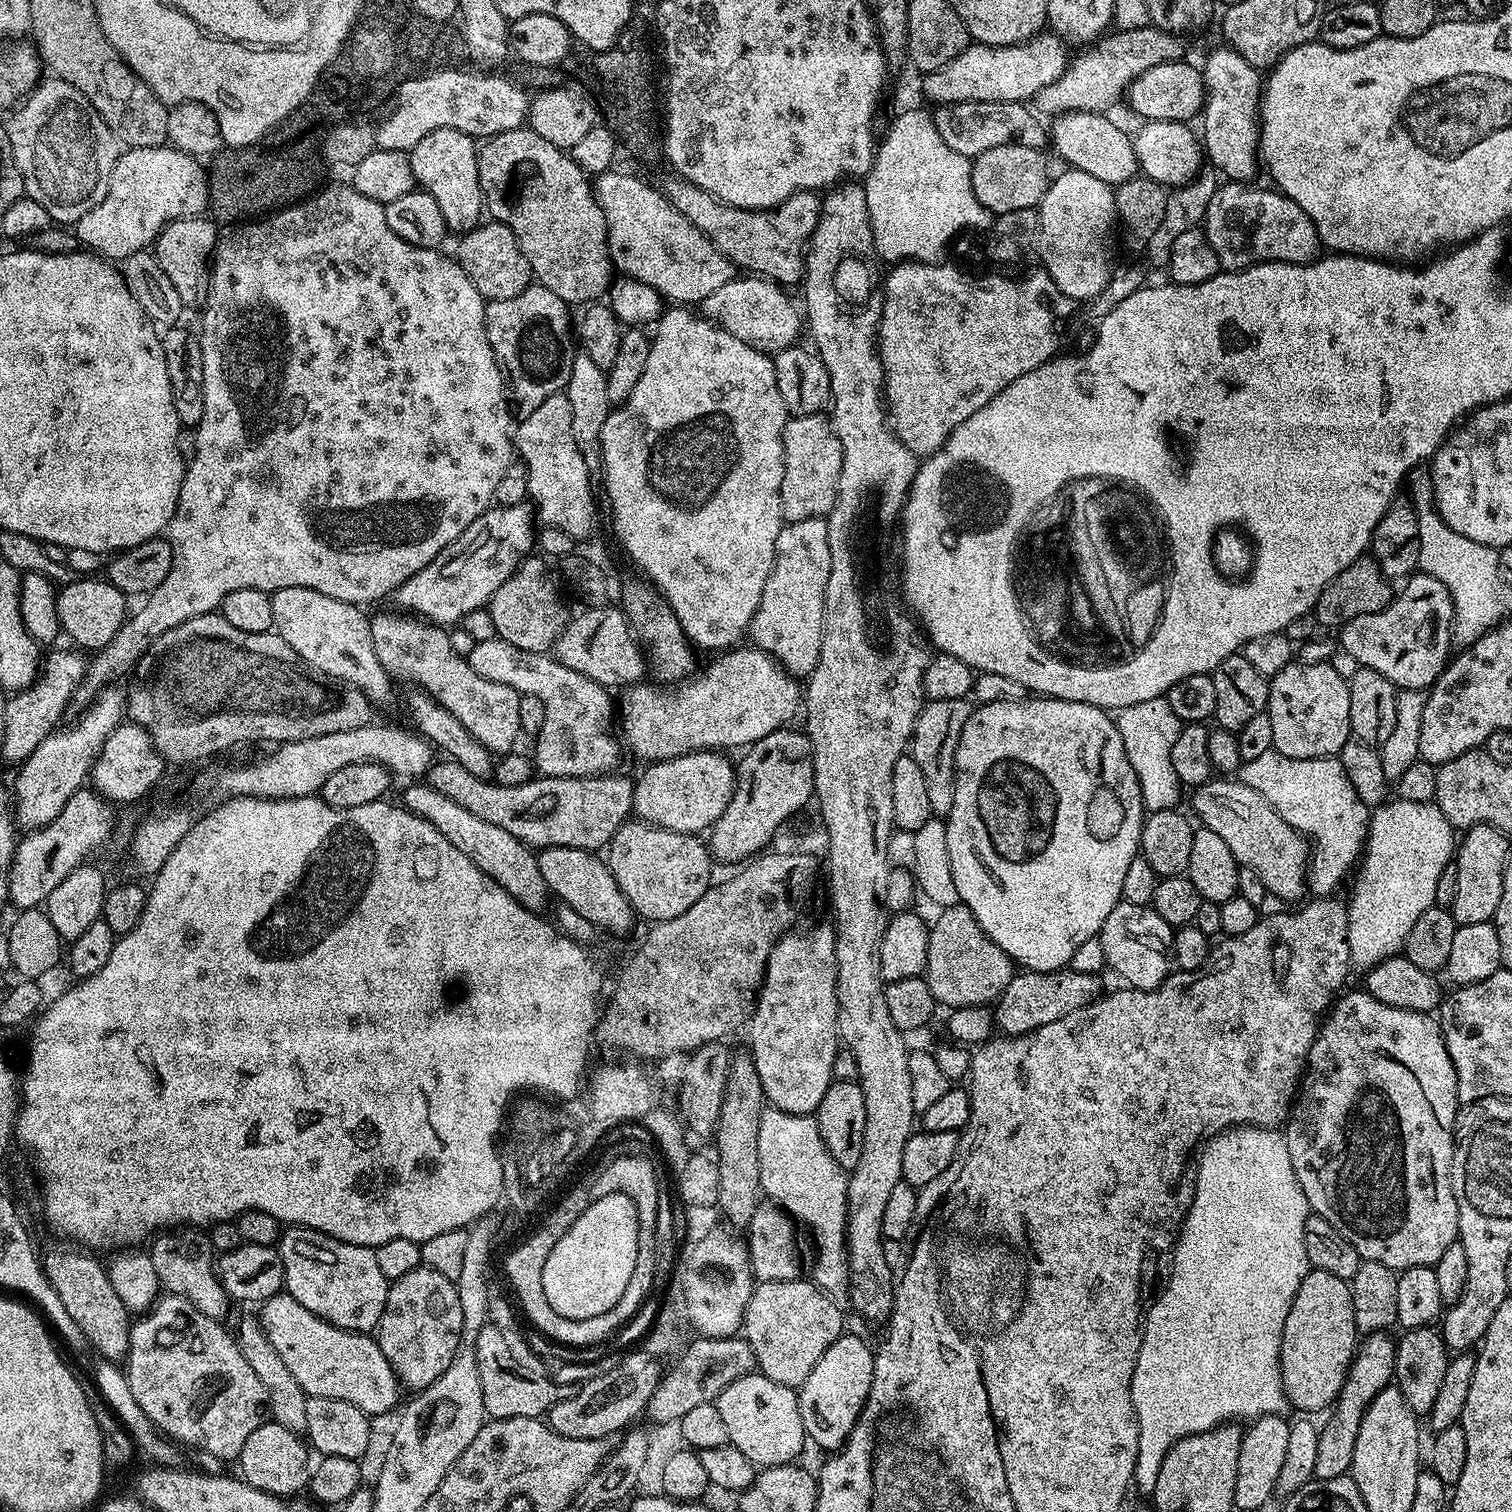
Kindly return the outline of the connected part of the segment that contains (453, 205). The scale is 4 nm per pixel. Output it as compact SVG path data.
M443 128L434 130L434 134L420 136L415 141L409 155L408 161L412 167L412 173L416 179L417 185L423 191L438 202L438 210L442 210L442 218L446 222L449 233L467 234L481 223L482 213L485 211L484 192L480 189L480 179L478 178L478 144L475 139L457 128Z

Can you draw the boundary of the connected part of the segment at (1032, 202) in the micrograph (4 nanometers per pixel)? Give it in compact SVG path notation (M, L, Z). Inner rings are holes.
M994 146L986 154L972 160L972 189L974 198L993 214L1036 208L1050 183L1050 160L1039 148L1030 146Z

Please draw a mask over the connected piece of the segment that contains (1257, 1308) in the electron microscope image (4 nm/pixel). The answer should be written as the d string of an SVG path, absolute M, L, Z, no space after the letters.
M1237 1126L1227 1129L1227 1136L1228 1140L1224 1140L1225 1138L1221 1135L1211 1137L1211 1143L1203 1145L1205 1152L1199 1153L1200 1165L1197 1168L1195 1165L1194 1168L1194 1187L1188 1212L1184 1216L1184 1223L1178 1229L1178 1246L1173 1247L1170 1253L1172 1277L1169 1278L1168 1285L1164 1289L1163 1287L1159 1289L1160 1297L1158 1297L1158 1292L1155 1299L1147 1305L1146 1315L1142 1320L1140 1353L1138 1362L1134 1366L1132 1379L1132 1405L1138 1422L1138 1458L1134 1484L1137 1489L1140 1487L1144 1494L1150 1494L1154 1490L1154 1482L1158 1482L1158 1470L1162 1466L1162 1458L1166 1458L1168 1451L1179 1440L1187 1436L1200 1435L1225 1422L1251 1422L1257 1420L1259 1416L1274 1416L1283 1413L1285 1411L1283 1408L1286 1408L1284 1387L1280 1384L1282 1330L1286 1326L1286 1314L1292 1305L1292 1294L1298 1290L1298 1286L1302 1286L1310 1270L1304 1245L1304 1227L1308 1221L1310 1209L1306 1202L1306 1194L1302 1194L1302 1186L1294 1174L1288 1143L1284 1141L1279 1131L1271 1128Z

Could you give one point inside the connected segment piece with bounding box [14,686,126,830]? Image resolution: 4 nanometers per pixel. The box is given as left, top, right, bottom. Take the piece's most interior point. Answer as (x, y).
(63, 763)

